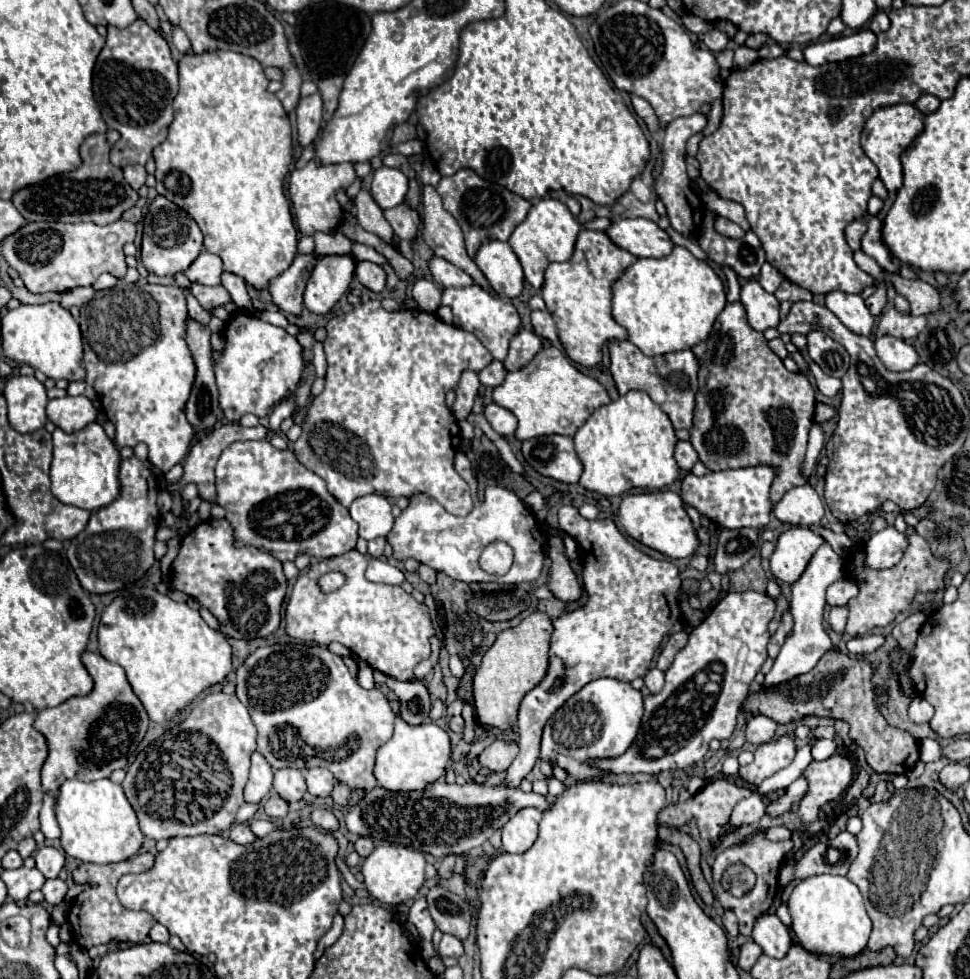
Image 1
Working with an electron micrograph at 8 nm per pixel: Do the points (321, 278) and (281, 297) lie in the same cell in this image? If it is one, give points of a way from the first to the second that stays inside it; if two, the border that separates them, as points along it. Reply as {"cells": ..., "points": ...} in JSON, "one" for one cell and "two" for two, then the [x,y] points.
{"cells":"two","points":[[305,309],[303,294],[308,279],[311,277],[311,274],[313,273],[313,270],[315,269],[317,262],[319,262],[320,257]]}

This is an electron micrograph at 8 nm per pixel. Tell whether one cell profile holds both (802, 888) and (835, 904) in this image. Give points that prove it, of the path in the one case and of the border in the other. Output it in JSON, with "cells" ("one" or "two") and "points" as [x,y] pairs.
{"cells":"one","points":[[802,894]]}

